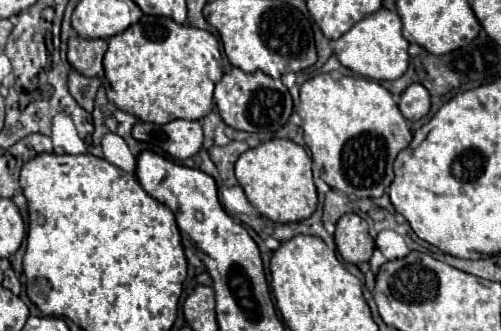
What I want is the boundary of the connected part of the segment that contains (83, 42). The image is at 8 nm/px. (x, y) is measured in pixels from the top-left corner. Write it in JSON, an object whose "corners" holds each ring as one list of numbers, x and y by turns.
{"corners":[[69,39,67,59,85,77,99,77,103,73,103,55,107,51,105,39]]}

